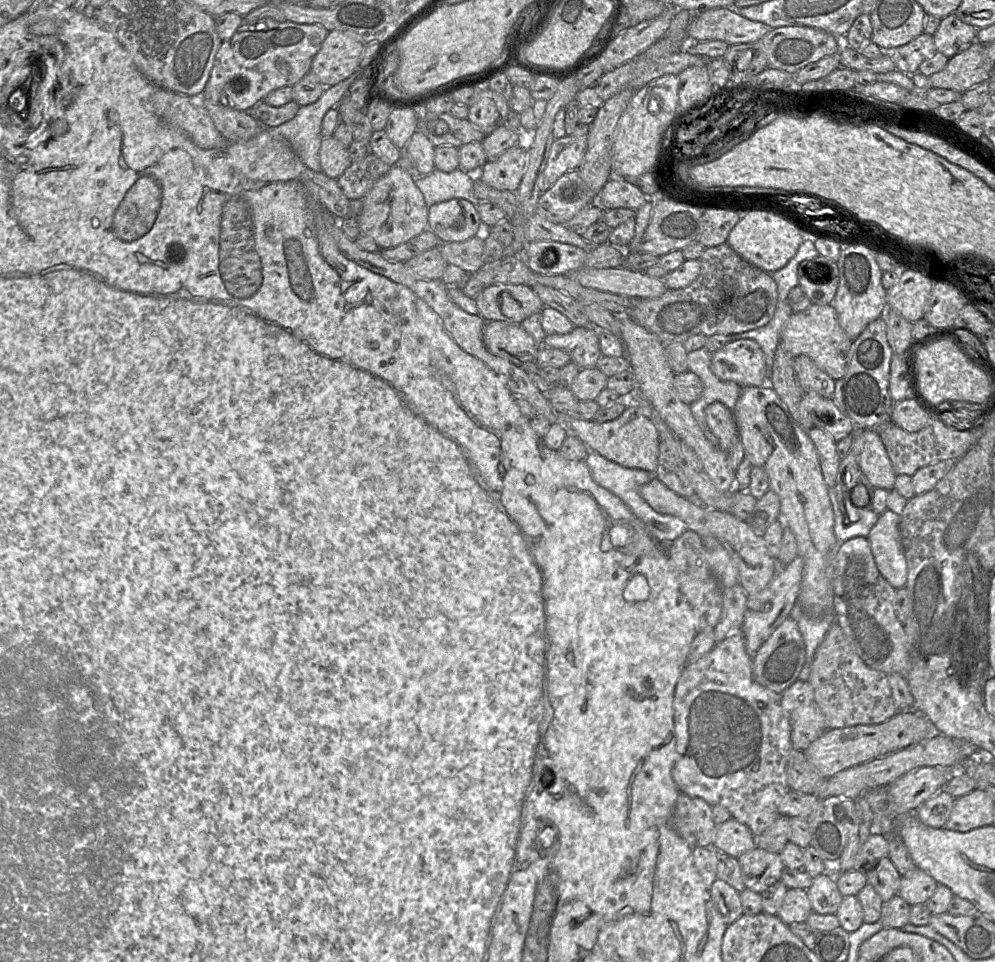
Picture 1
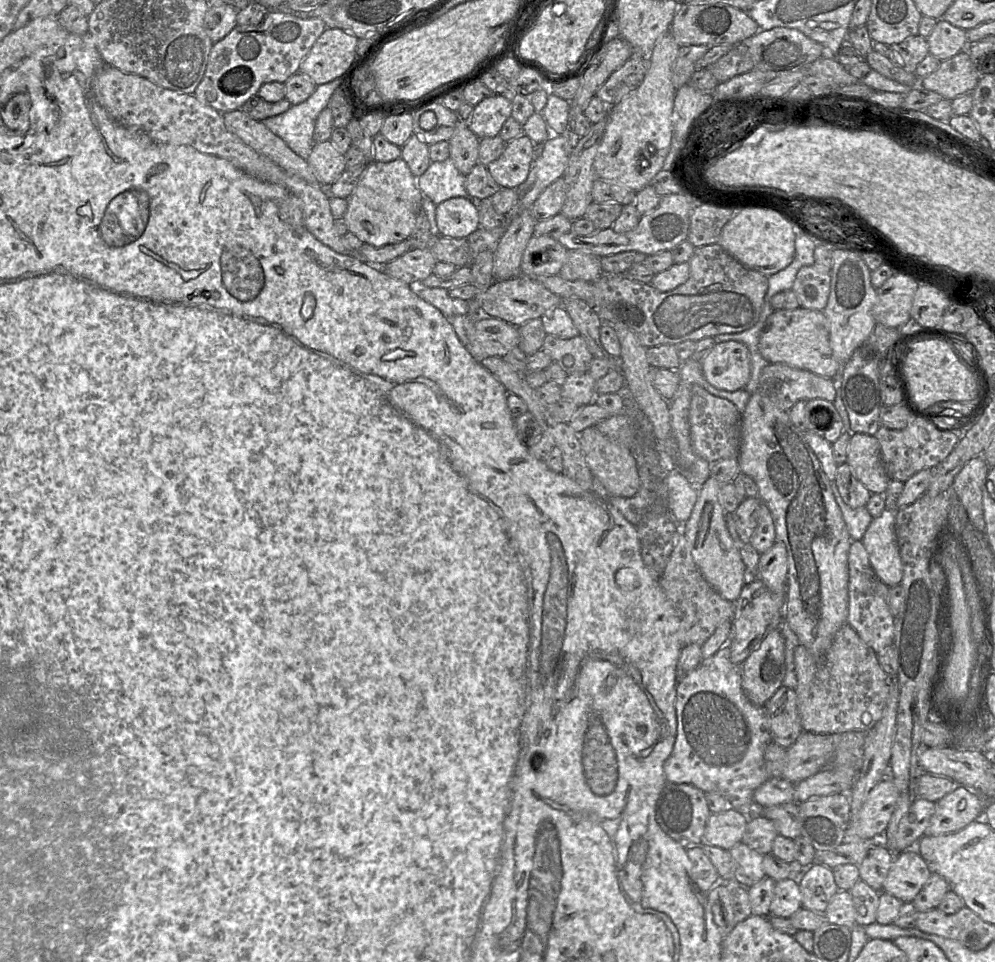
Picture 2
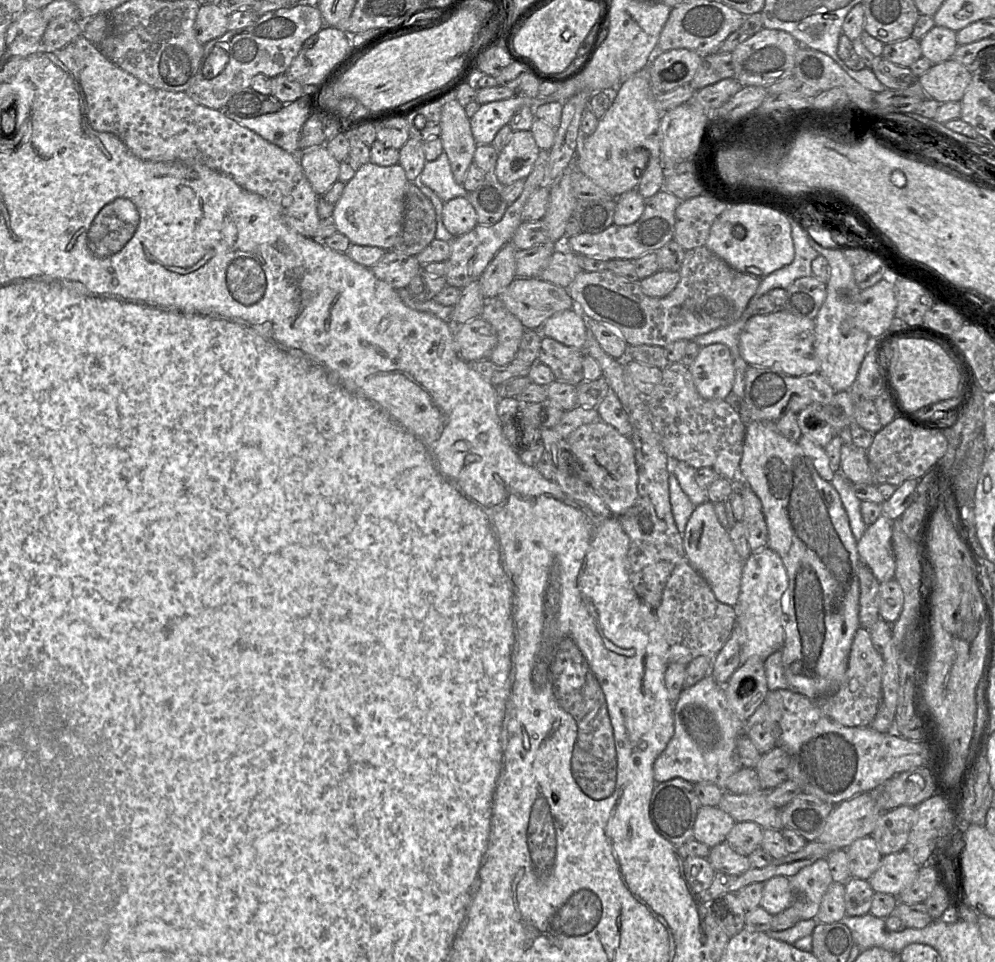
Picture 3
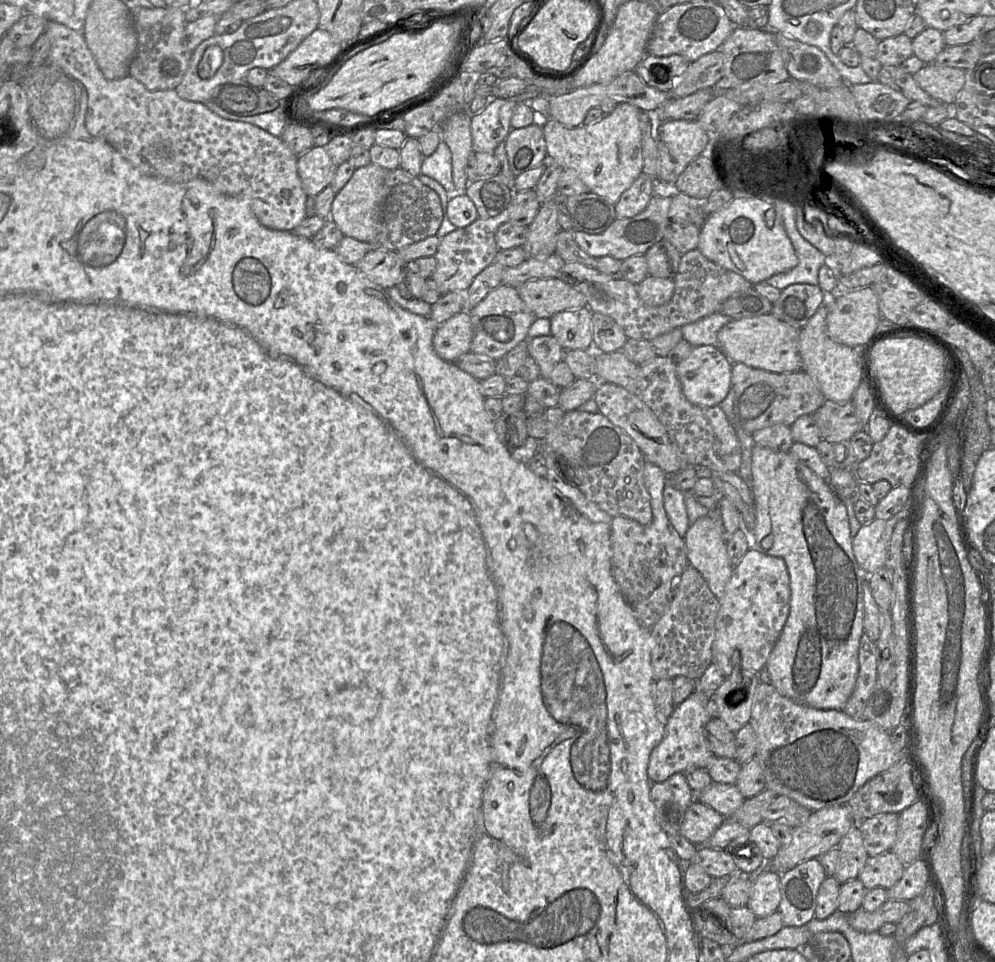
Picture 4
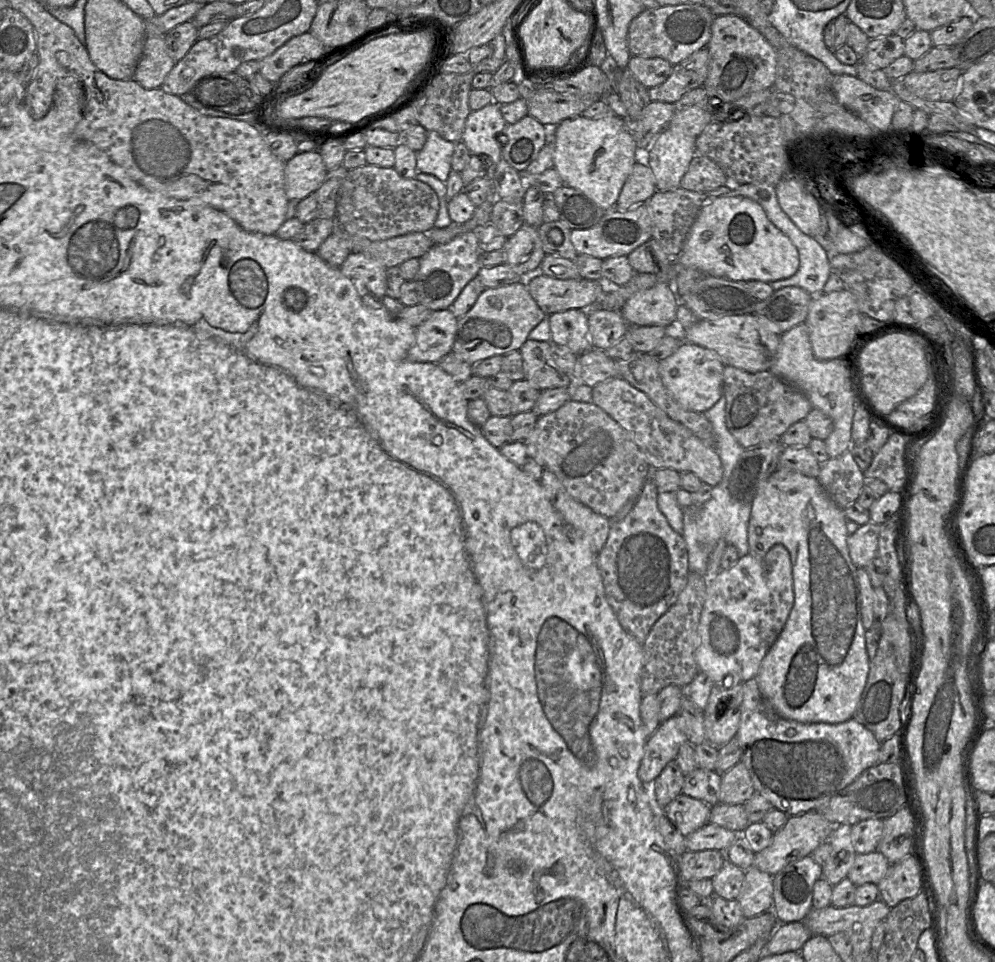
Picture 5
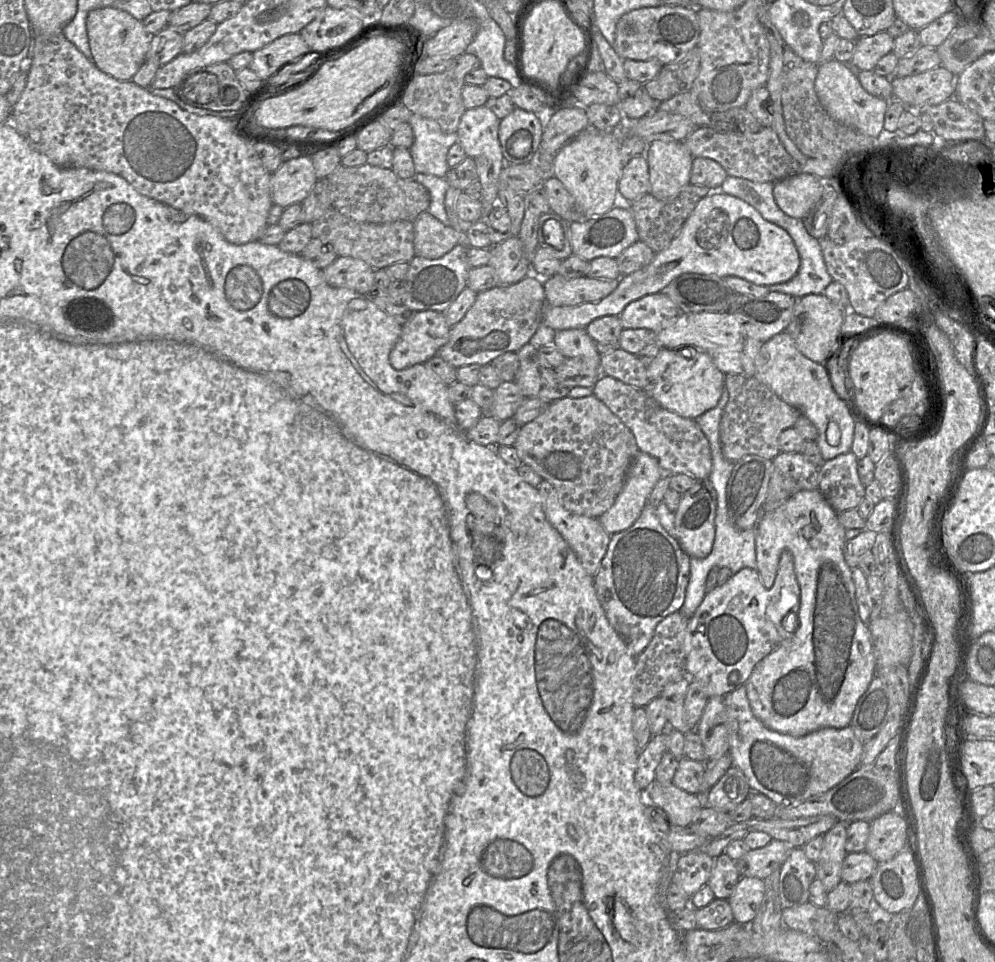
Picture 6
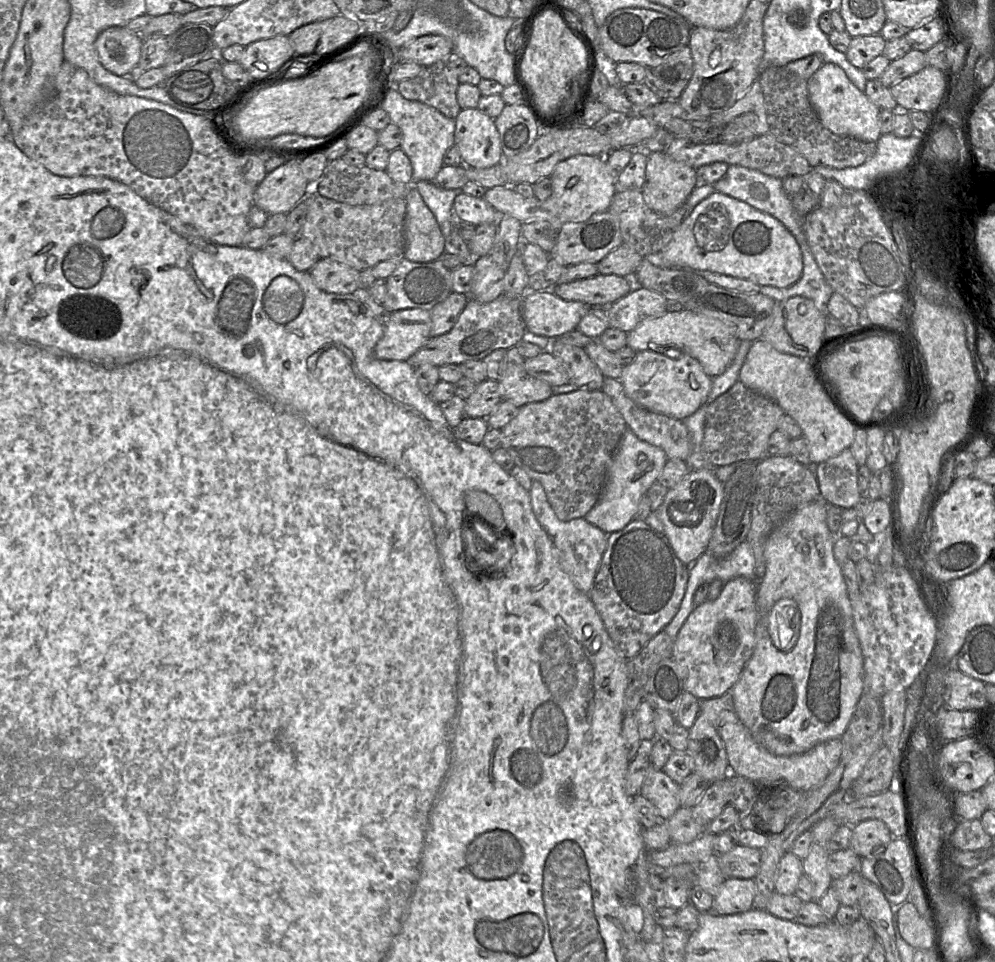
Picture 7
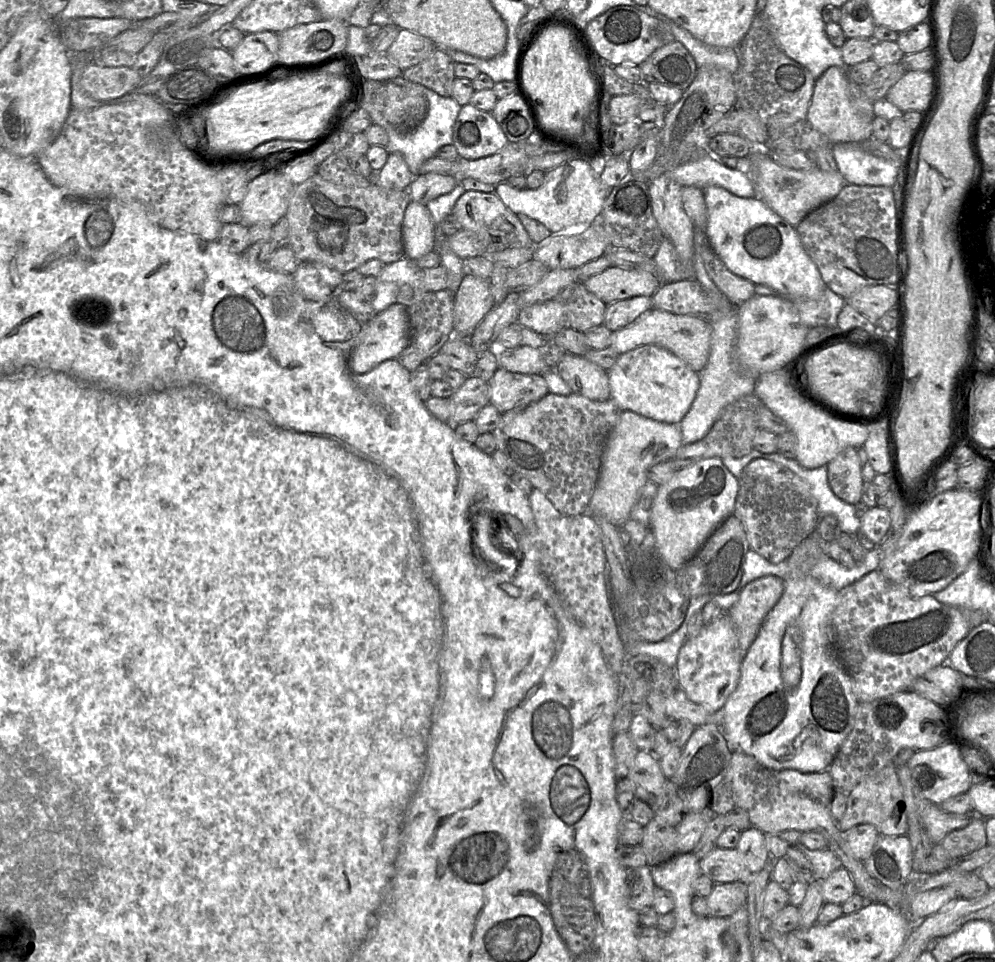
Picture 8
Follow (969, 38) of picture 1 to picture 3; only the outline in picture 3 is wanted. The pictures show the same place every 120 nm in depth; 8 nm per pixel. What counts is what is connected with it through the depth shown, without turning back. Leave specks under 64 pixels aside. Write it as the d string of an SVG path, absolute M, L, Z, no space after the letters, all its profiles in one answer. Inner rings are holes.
M934 26L921 39L922 56L933 64L951 59L958 47L956 32L943 26Z

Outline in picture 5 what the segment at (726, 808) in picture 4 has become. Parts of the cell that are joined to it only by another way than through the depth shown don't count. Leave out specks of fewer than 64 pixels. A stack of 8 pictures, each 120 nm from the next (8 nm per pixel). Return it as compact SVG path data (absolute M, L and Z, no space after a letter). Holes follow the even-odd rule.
M697 768L684 776L682 793L714 806L719 803L721 775L716 771Z

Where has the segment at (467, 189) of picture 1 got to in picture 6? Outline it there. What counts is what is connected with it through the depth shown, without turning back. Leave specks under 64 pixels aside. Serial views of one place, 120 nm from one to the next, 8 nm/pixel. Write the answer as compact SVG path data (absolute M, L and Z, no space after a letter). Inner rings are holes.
M411 113L407 121L414 133L414 142L409 148L415 173L445 178L449 171L447 153L458 141L457 133L444 133L432 119Z

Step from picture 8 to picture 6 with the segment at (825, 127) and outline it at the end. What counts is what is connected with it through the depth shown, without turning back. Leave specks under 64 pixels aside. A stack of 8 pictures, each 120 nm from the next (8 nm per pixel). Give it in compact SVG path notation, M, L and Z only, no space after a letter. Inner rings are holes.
M834 59L819 63L815 91L821 105L834 120L871 137L878 137L884 130L884 117L889 101L869 94L860 84L857 75L858 71L851 63L841 63Z

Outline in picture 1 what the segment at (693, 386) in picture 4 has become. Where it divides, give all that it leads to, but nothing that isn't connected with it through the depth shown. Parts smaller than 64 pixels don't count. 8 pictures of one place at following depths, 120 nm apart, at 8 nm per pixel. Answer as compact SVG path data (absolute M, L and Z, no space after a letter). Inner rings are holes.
M752 339L734 340L713 352L711 370L720 380L735 382L741 388L770 384L764 353Z

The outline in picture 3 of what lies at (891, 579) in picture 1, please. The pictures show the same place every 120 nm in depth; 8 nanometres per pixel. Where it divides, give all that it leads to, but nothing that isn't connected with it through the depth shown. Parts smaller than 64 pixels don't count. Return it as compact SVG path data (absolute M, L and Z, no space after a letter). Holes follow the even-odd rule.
M881 514L873 524L867 526L857 542L860 559L870 568L879 583L895 578L892 522L893 520Z

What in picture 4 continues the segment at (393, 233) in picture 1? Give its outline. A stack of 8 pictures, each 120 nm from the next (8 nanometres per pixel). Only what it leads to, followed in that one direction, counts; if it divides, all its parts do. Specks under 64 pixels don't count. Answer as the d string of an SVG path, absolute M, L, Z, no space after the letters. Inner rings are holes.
M372 163L356 168L348 182L336 193L329 218L344 236L367 243L376 242L376 236L381 231L383 201L386 196L385 177L388 171Z

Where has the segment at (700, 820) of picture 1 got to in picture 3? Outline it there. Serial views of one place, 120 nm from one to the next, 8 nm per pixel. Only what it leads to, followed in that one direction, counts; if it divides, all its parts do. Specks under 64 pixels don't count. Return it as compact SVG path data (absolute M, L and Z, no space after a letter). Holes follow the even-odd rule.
M676 777L656 783L650 799L650 817L656 831L677 848L693 838L693 826L701 804L691 782Z

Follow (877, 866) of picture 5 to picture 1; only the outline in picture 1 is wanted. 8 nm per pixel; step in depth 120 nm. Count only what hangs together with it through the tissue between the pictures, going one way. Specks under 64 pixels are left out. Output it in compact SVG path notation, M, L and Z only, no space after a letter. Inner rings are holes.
M916 867L901 876L898 895L911 906L928 901L933 895L937 882L922 869Z

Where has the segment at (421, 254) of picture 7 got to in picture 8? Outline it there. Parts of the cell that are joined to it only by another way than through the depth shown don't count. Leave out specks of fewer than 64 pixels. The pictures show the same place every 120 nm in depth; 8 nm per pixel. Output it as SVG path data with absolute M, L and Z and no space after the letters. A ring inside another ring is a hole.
M410 201L402 222L405 256L418 260L437 249L439 234L426 205Z

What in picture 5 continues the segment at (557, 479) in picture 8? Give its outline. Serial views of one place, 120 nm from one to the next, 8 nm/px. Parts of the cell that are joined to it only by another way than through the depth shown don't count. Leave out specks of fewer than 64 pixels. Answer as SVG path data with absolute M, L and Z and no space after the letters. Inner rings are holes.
M573 400L567 401L563 406L561 406L556 411L542 415L538 418L537 423L533 431L529 436L523 441L527 448L528 457L533 458L539 465L544 469L548 469L553 472L561 483L566 488L567 492L575 500L584 504L585 506L592 509L594 512L605 516L607 519L613 518L619 513L619 511L629 502L635 501L640 496L645 482L650 477L651 467L648 464L645 456L640 451L636 443L634 442L633 437L621 427L611 416L609 416L603 409L595 405L594 403L584 403L584 402L575 402Z

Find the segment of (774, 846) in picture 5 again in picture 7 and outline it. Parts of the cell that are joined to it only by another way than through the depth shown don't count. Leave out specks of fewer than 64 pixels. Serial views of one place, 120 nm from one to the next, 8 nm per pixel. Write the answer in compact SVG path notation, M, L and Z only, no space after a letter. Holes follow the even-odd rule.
M737 846L721 854L718 864L725 879L754 879L760 869L762 850Z

